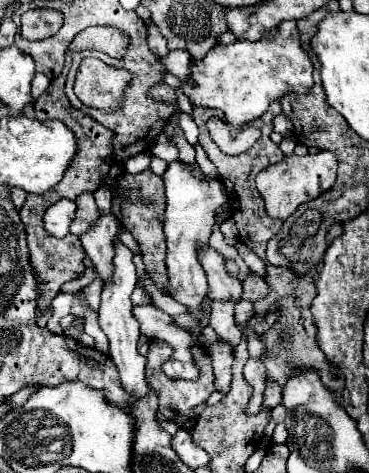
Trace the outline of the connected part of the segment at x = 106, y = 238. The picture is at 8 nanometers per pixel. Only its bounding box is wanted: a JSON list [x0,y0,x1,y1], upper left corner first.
[79,215,119,285]

